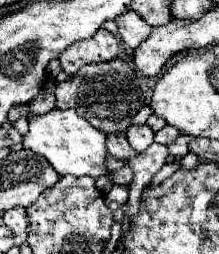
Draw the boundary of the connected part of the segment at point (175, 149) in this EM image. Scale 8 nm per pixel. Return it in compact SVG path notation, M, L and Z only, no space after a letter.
M179 136L175 142L171 142L167 148L169 148L169 154L171 156L185 156L187 152L189 152L189 148L187 148L187 144L189 144L189 136Z

